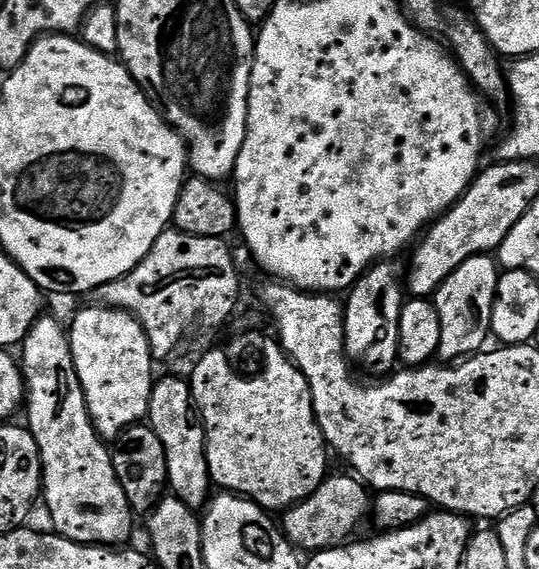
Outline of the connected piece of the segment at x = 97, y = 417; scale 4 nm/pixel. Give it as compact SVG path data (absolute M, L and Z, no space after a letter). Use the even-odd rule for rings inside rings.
M101 303L80 310L74 322L69 322L68 332L88 415L103 441L113 443L125 429L145 422L150 411L156 358L150 351L148 335L131 313Z

